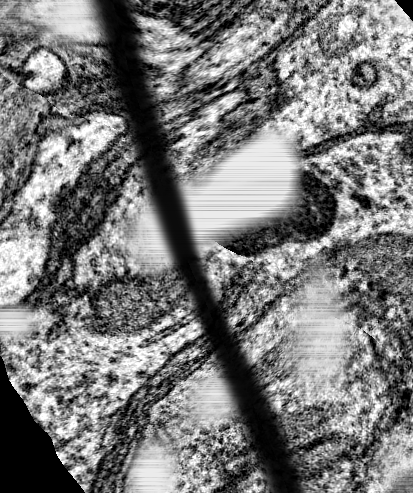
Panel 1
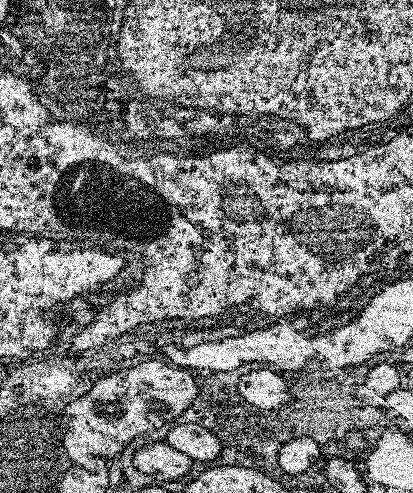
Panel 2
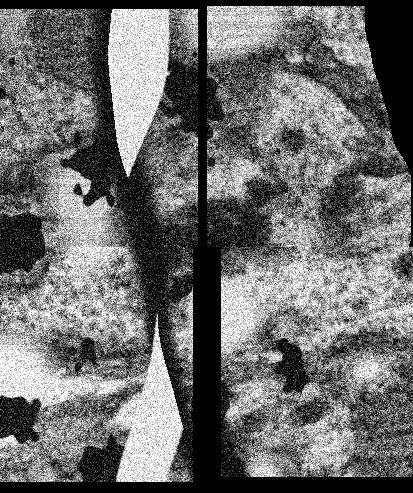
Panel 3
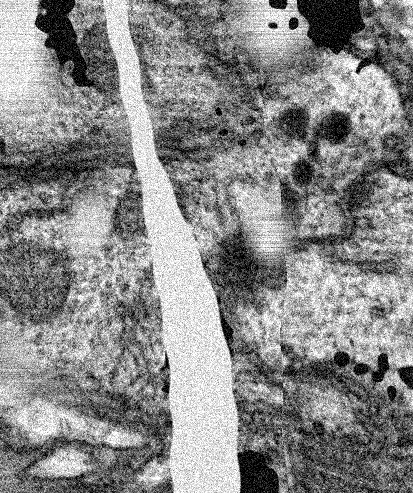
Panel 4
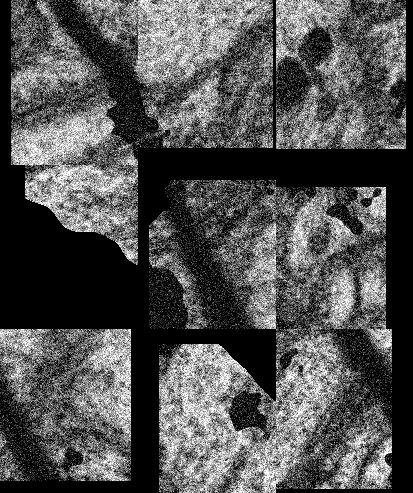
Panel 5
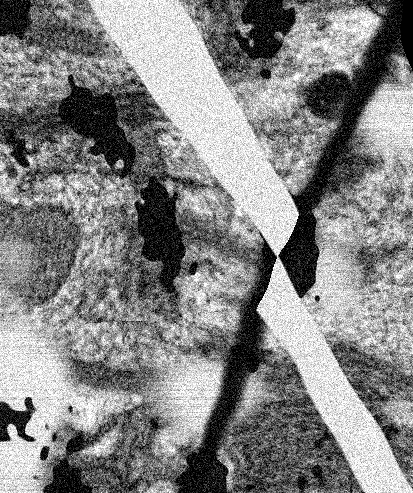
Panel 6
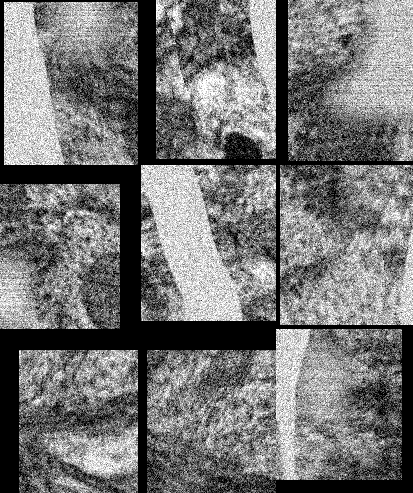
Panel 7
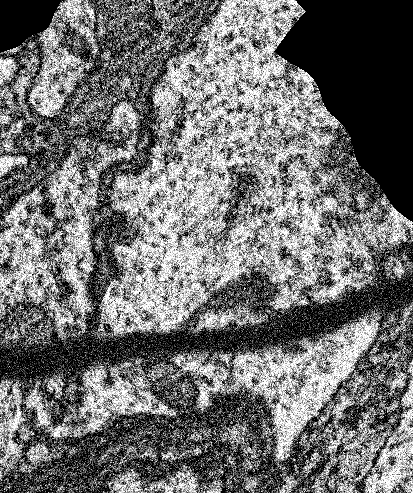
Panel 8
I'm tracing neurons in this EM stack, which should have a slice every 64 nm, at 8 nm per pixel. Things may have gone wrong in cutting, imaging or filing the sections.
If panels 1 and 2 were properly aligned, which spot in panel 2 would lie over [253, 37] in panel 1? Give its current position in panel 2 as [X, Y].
[38, 381]

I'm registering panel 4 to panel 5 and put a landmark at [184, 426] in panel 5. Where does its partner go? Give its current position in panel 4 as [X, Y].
[384, 211]

